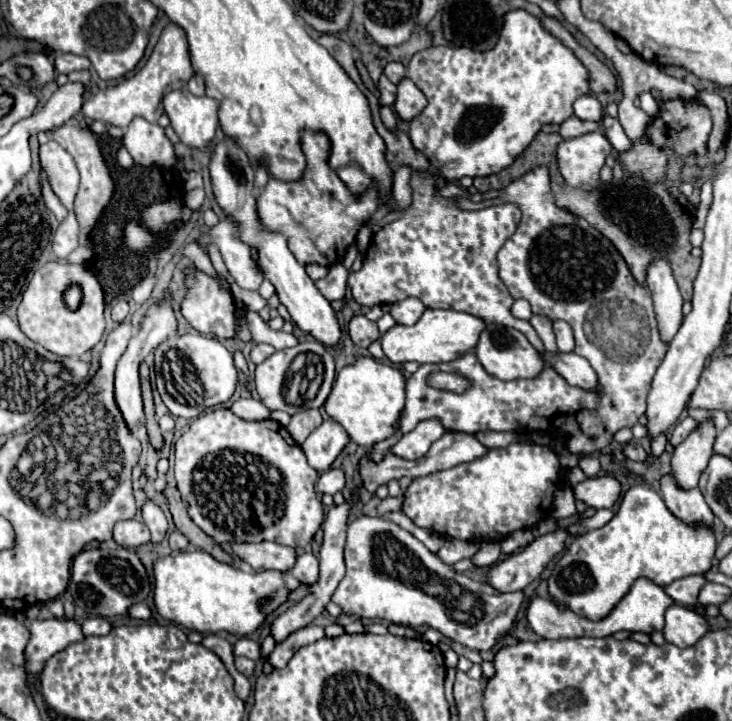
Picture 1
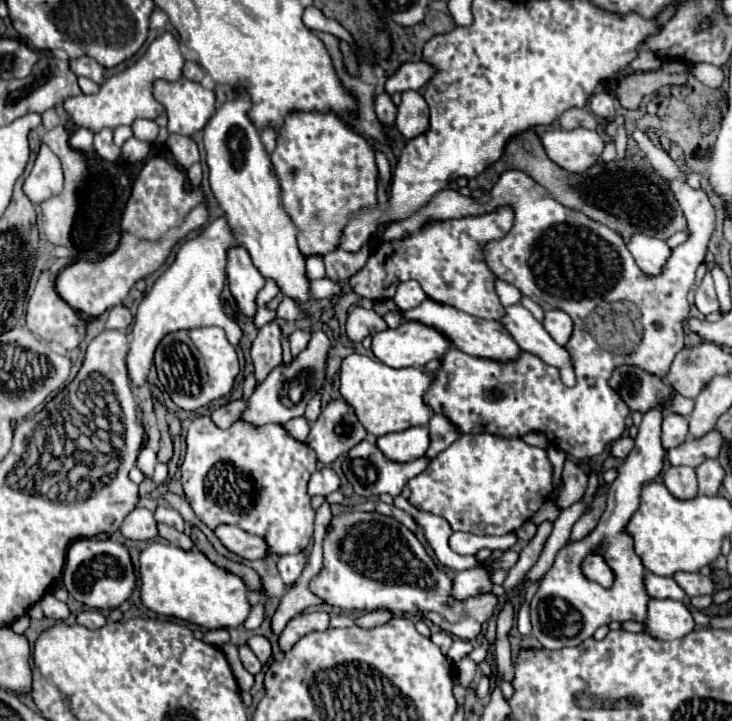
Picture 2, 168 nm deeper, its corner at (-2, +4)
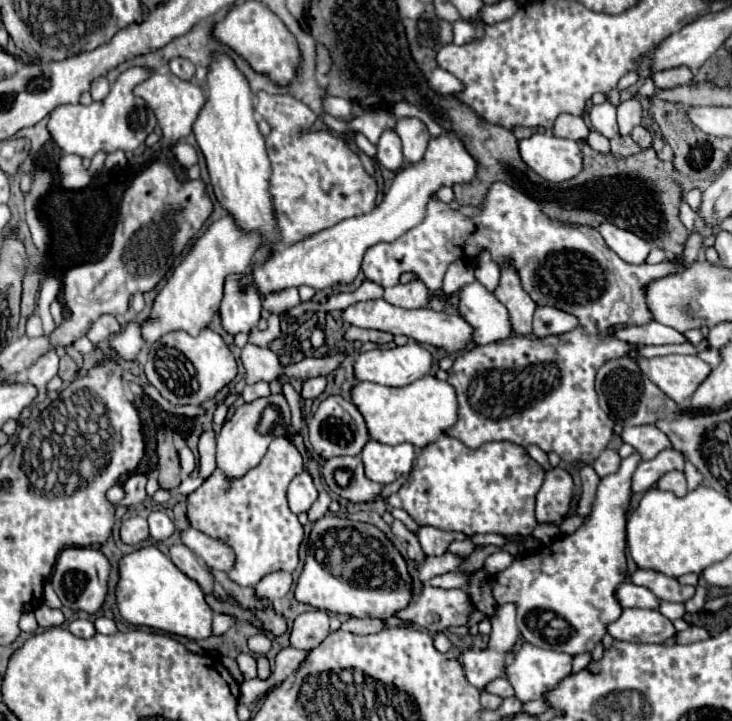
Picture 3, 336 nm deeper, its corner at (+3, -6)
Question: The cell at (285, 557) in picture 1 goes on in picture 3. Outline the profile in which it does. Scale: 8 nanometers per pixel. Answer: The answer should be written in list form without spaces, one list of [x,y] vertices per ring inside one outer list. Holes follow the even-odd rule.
[[[189,527],[181,533],[181,543],[185,543],[213,569],[229,571],[229,567],[233,567],[233,549],[227,543],[221,543],[219,539],[211,539],[209,535]]]

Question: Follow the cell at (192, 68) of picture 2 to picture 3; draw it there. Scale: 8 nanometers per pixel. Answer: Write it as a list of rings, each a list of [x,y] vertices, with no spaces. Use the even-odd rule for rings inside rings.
[[[177,57],[177,59],[173,59],[173,61],[169,63],[169,67],[171,67],[171,73],[177,75],[179,79],[191,81],[191,79],[195,77],[195,65],[193,65],[189,59],[181,59],[181,57]]]

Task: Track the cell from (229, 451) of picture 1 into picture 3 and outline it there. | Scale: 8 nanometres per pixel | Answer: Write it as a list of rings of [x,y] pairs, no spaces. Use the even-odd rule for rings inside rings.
[[[275,437],[257,467],[247,471],[241,479],[225,479],[221,469],[215,469],[199,489],[187,495],[187,517],[193,529],[207,533],[209,537],[221,539],[235,549],[235,567],[229,571],[229,577],[239,585],[257,585],[263,575],[271,571],[295,571],[299,563],[299,545],[303,541],[303,525],[299,523],[297,515],[289,511],[287,505],[287,487],[295,475],[305,471],[303,457],[295,449],[295,445],[287,437]]]

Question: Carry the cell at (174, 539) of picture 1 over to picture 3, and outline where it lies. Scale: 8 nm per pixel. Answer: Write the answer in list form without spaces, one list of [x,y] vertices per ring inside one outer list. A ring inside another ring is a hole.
[[[153,511],[149,515],[149,531],[151,531],[151,537],[155,541],[163,541],[163,539],[169,539],[173,533],[175,533],[175,525],[173,521],[163,513],[163,511]]]

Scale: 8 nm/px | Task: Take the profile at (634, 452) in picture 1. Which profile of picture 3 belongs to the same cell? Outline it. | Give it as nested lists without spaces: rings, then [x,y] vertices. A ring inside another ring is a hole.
[[[605,449],[605,451],[595,459],[593,469],[595,469],[595,473],[597,473],[599,477],[607,477],[607,475],[615,473],[619,465],[621,465],[619,453],[613,451],[613,449]]]

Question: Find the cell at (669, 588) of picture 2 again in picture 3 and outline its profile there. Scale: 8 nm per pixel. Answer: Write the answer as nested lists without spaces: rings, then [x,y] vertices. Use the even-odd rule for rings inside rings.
[[[625,581],[617,587],[619,603],[627,607],[643,607],[643,609],[659,609],[659,599],[647,587],[637,587],[631,581]]]

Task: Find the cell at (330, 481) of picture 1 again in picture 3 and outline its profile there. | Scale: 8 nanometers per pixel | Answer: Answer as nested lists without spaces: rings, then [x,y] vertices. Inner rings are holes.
[[[303,471],[301,475],[297,475],[291,485],[289,485],[289,491],[287,491],[287,497],[289,497],[289,507],[295,515],[299,513],[307,513],[311,509],[311,505],[317,501],[319,497],[319,491],[313,483],[313,477]]]

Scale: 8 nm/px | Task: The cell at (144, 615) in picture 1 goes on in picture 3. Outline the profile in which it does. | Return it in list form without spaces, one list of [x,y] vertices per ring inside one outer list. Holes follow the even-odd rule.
[[[99,617],[94,622],[95,629],[97,633],[103,635],[112,635],[117,632],[117,627],[115,622],[107,617]]]

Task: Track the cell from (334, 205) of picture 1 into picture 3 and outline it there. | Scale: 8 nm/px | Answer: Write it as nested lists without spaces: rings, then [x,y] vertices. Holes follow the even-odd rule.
[[[261,91],[257,95],[255,111],[271,125],[271,135],[265,139],[265,143],[267,143],[267,155],[273,165],[271,195],[275,201],[275,215],[283,245],[307,239],[309,235],[315,235],[327,227],[337,225],[343,219],[361,215],[361,211],[371,211],[375,207],[377,183],[365,173],[359,155],[351,151],[351,147],[343,137],[333,135],[327,129],[307,131],[313,127],[313,111],[305,103],[293,99],[293,95],[267,95]]]

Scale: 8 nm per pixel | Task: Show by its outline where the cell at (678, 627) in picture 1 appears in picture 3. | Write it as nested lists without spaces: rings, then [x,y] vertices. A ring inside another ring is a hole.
[[[625,609],[607,631],[613,639],[629,643],[665,643],[677,635],[673,621],[651,609]]]

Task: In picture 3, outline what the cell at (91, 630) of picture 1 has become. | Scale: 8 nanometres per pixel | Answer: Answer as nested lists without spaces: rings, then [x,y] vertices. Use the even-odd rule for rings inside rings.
[[[75,619],[75,621],[71,621],[69,631],[75,637],[83,637],[83,639],[89,639],[89,637],[93,637],[97,633],[95,627],[93,627],[93,621],[89,621],[89,619]]]

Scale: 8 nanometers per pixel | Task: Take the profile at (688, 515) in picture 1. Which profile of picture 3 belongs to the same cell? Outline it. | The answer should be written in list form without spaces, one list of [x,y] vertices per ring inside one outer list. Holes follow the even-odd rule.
[[[669,471],[665,473],[659,481],[657,481],[657,487],[661,491],[671,491],[675,493],[677,497],[681,495],[687,495],[687,483],[685,483],[685,475],[681,471]]]

